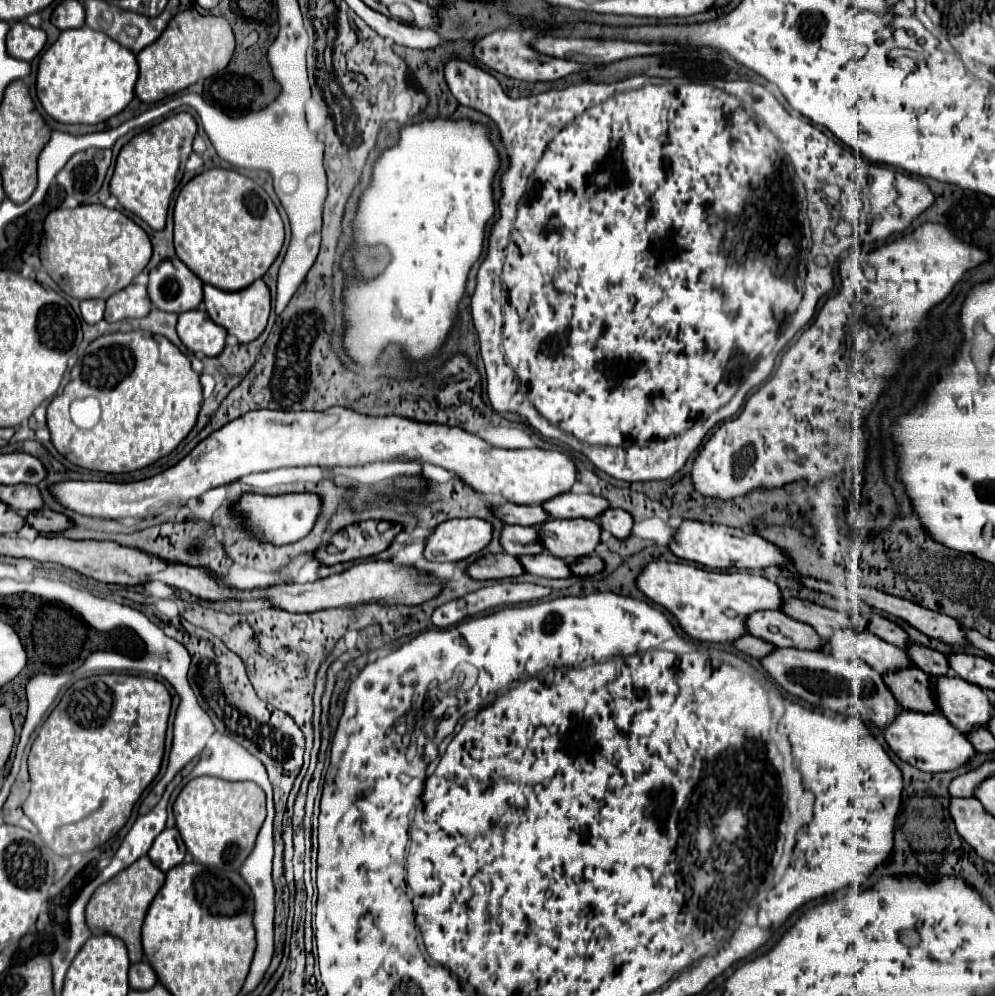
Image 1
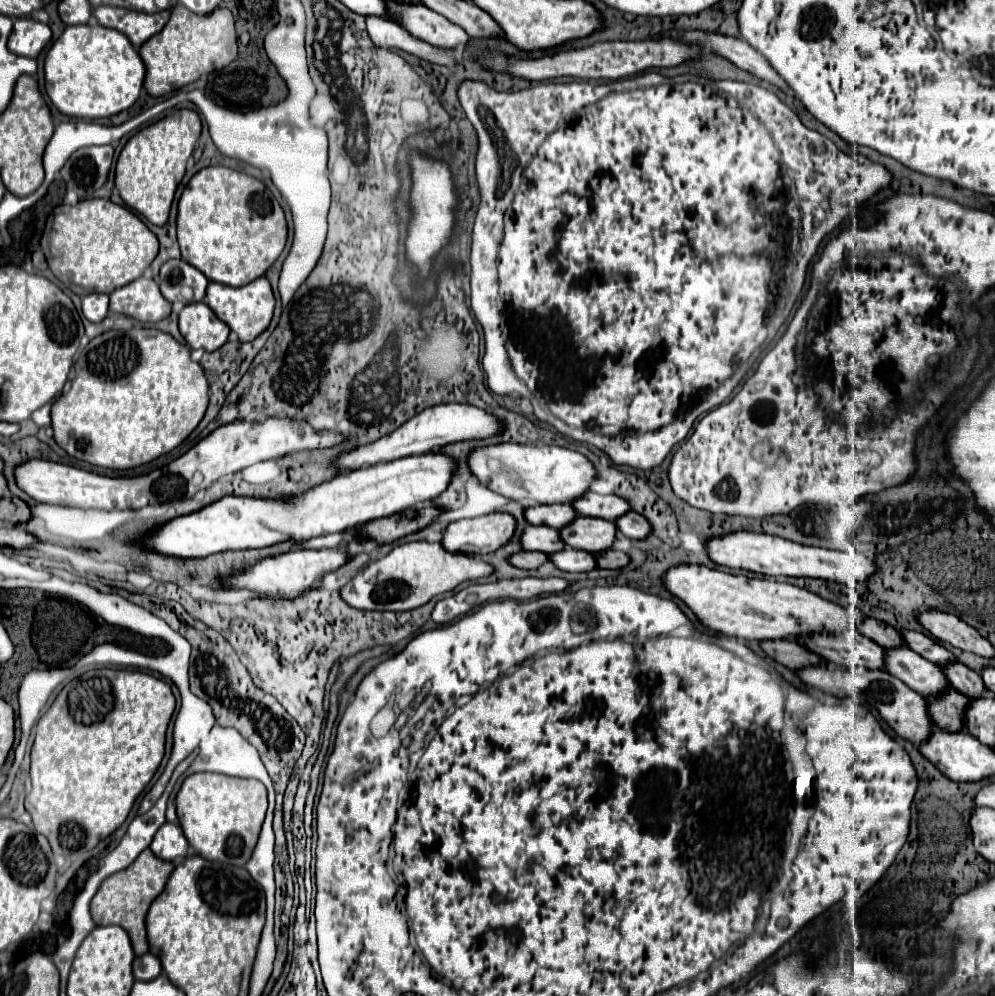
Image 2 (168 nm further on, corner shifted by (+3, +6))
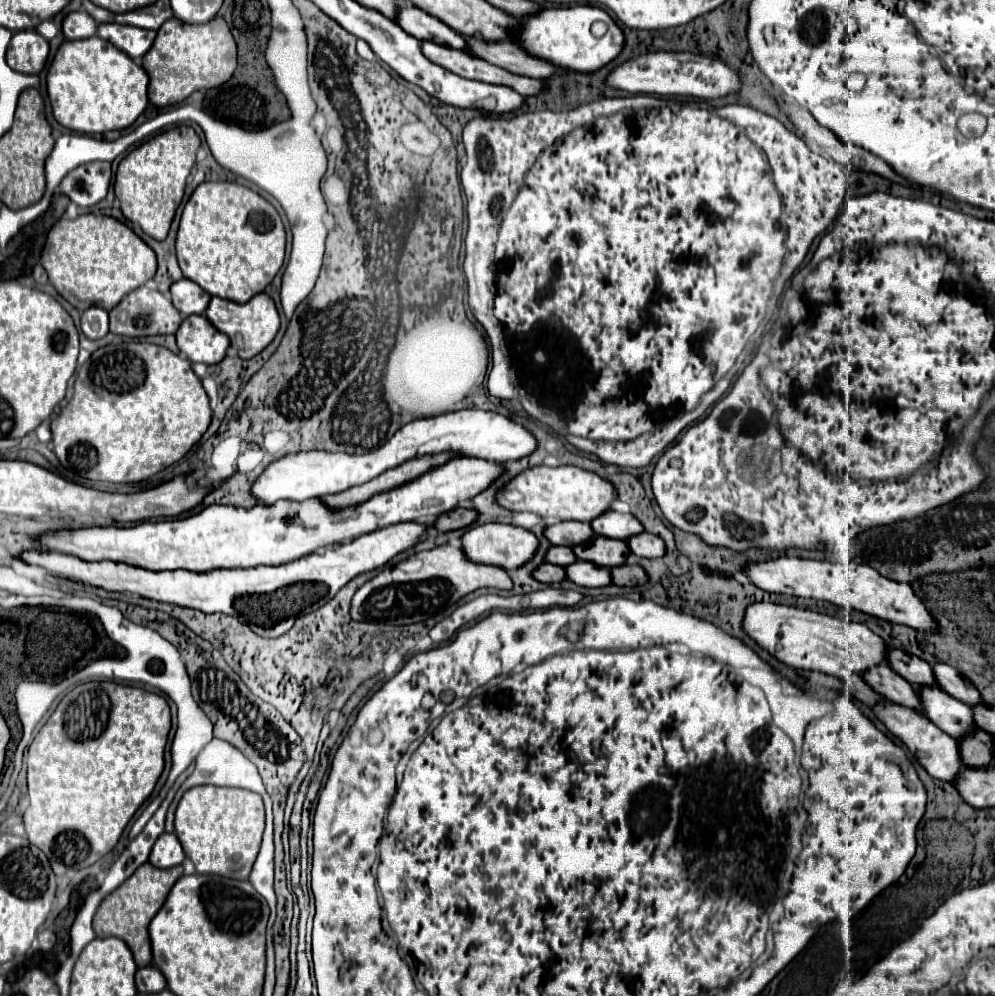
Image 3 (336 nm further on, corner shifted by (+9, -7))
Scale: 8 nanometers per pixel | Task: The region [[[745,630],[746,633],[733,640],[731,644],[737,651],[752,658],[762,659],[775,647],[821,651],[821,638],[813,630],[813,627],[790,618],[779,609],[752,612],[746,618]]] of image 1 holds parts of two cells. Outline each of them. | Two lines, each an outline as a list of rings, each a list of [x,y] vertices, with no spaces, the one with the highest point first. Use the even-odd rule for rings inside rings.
[[[758,610],[745,621],[747,634],[775,647],[821,651],[821,638],[808,624],[798,622],[781,610]]]
[[[747,633],[733,640],[731,644],[737,651],[757,659],[764,658],[766,654],[775,648],[772,644]]]

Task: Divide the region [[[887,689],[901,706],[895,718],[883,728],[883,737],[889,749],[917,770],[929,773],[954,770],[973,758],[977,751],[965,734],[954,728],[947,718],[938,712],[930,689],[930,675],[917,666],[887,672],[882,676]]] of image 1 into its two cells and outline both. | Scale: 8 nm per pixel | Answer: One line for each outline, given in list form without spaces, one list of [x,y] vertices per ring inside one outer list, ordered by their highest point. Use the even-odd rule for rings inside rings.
[[[917,666],[887,672],[882,678],[901,708],[925,713],[937,710],[930,689],[930,675]]]
[[[901,708],[895,718],[883,728],[883,737],[889,749],[917,770],[929,773],[954,770],[973,758],[977,751],[965,734],[954,728],[947,718],[938,712],[916,712]]]

